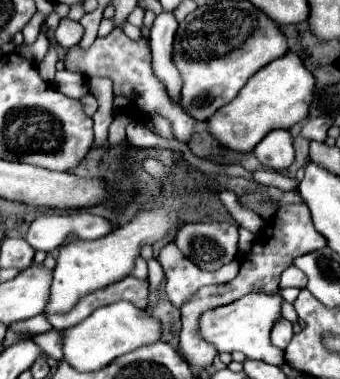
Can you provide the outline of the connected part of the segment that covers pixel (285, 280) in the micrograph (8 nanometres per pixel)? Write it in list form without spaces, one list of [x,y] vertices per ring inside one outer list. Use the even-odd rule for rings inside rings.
[[[288,267],[284,273],[282,273],[282,279],[280,279],[280,287],[306,287],[306,275],[298,269],[298,267]]]

